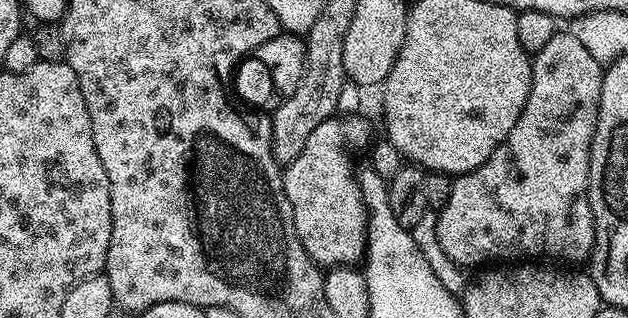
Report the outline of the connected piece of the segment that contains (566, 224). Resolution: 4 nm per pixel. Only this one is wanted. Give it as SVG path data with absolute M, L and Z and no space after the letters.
M560 29L557 30L554 37L550 37L548 44L543 47L537 55L532 59L532 84L530 85L530 97L526 97L526 105L522 109L522 113L518 117L518 121L514 121L514 129L510 129L510 137L506 137L506 141L502 141L502 145L498 145L498 149L494 149L494 153L490 153L490 157L485 161L482 166L473 171L467 171L465 175L455 176L451 180L452 188L448 191L448 200L444 203L444 208L439 208L436 224L438 225L438 239L442 241L442 249L446 249L446 253L449 254L450 259L454 261L459 267L465 269L471 269L471 267L479 268L481 265L479 263L484 263L487 259L496 259L492 261L564 261L560 259L569 259L569 264L580 265L580 262L587 260L592 254L592 246L594 245L594 221L592 220L592 210L590 209L590 201L588 200L588 174L590 173L590 149L592 148L592 138L596 132L596 122L598 121L598 113L600 112L600 94L602 93L602 81L604 80L605 68L602 64L595 59L590 57L590 52L583 47L582 41L578 41L578 37L572 35L571 30Z

